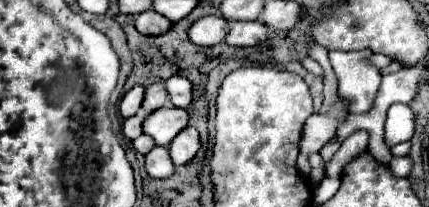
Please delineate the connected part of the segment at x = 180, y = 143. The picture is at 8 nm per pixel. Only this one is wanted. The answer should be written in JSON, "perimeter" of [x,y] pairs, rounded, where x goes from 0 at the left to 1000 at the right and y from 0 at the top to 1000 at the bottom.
{"perimeter":[[[445,599],[427,618],[427,638],[417,638],[417,657],[408,657],[408,676],[394,696],[399,773],[413,802],[441,783],[459,725],[464,725],[464,638]]]}

